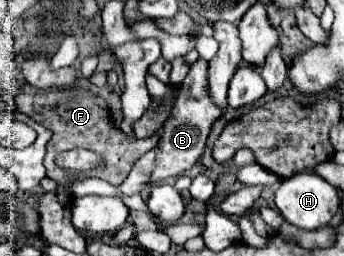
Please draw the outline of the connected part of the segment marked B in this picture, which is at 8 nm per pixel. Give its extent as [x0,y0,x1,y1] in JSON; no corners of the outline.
[119,58,221,196]

